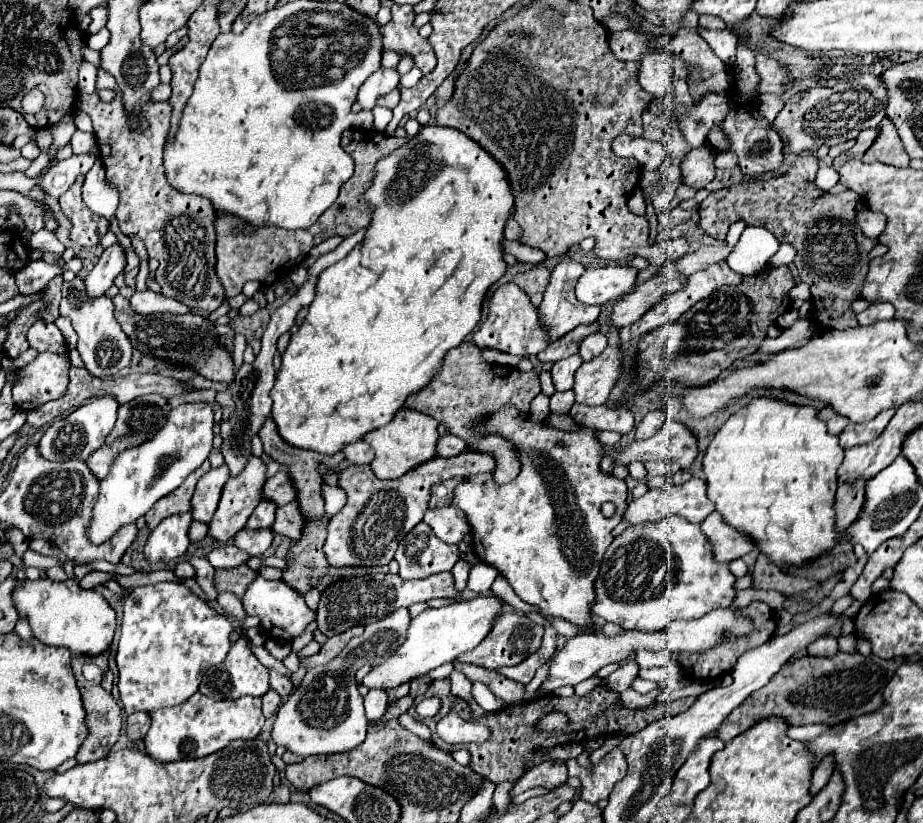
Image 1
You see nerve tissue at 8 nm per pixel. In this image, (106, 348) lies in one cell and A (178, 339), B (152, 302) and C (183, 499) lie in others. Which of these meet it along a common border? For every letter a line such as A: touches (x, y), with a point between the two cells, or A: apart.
A: touches (120, 325)
B: apart
C: apart

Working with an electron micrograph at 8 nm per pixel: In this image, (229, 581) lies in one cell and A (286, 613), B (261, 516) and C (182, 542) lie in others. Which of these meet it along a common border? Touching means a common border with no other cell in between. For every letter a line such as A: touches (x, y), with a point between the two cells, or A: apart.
A: touches (248, 585)
B: apart
C: apart

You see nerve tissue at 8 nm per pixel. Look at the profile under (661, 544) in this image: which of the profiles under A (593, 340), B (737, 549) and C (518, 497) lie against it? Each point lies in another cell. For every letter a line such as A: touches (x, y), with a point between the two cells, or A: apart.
A: apart
B: touches (710, 546)
C: touches (597, 575)

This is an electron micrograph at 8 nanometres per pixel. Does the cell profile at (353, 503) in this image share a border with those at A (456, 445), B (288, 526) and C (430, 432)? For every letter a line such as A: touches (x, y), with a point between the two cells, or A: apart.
A: touches (453, 456)
B: apart
C: touches (402, 475)

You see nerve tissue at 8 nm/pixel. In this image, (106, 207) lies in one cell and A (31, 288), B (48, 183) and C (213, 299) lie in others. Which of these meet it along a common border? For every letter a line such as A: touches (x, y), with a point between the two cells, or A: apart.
A: apart
B: touches (91, 166)
C: touches (110, 184)

